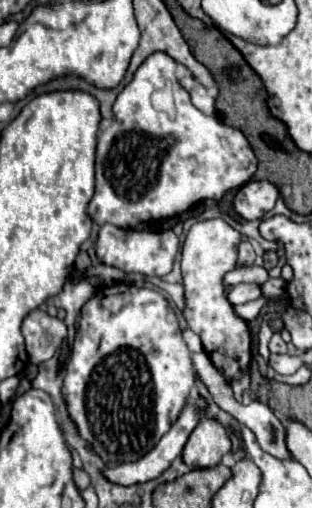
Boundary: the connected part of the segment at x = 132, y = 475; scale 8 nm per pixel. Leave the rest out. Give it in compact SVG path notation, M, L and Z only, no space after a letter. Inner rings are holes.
M190 399L186 403L186 407L182 409L178 421L160 439L160 443L148 455L144 455L144 459L140 459L136 463L124 463L118 467L104 467L102 477L108 479L110 483L124 485L124 487L140 485L140 483L160 477L170 467L170 463L182 453L190 433L198 425L198 421L200 419L196 419L196 411L192 411L192 399Z

